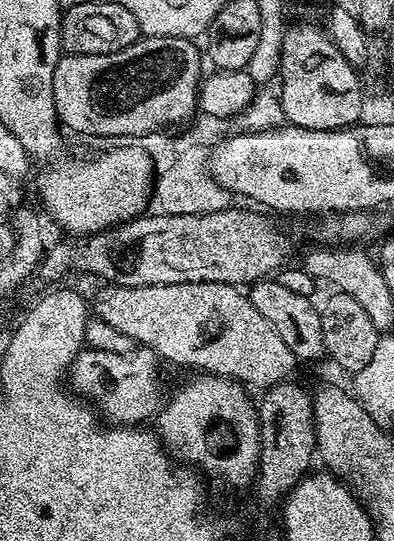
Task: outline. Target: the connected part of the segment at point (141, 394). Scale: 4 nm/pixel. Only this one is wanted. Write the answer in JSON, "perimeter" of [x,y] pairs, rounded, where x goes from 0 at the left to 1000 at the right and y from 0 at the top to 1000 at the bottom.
{"perimeter":[[[348,640],[327,656],[218,641],[193,656],[175,678],[173,708],[190,728],[236,745],[272,780],[345,786],[401,767],[416,747],[406,677],[411,667],[404,656],[376,641]]]}

